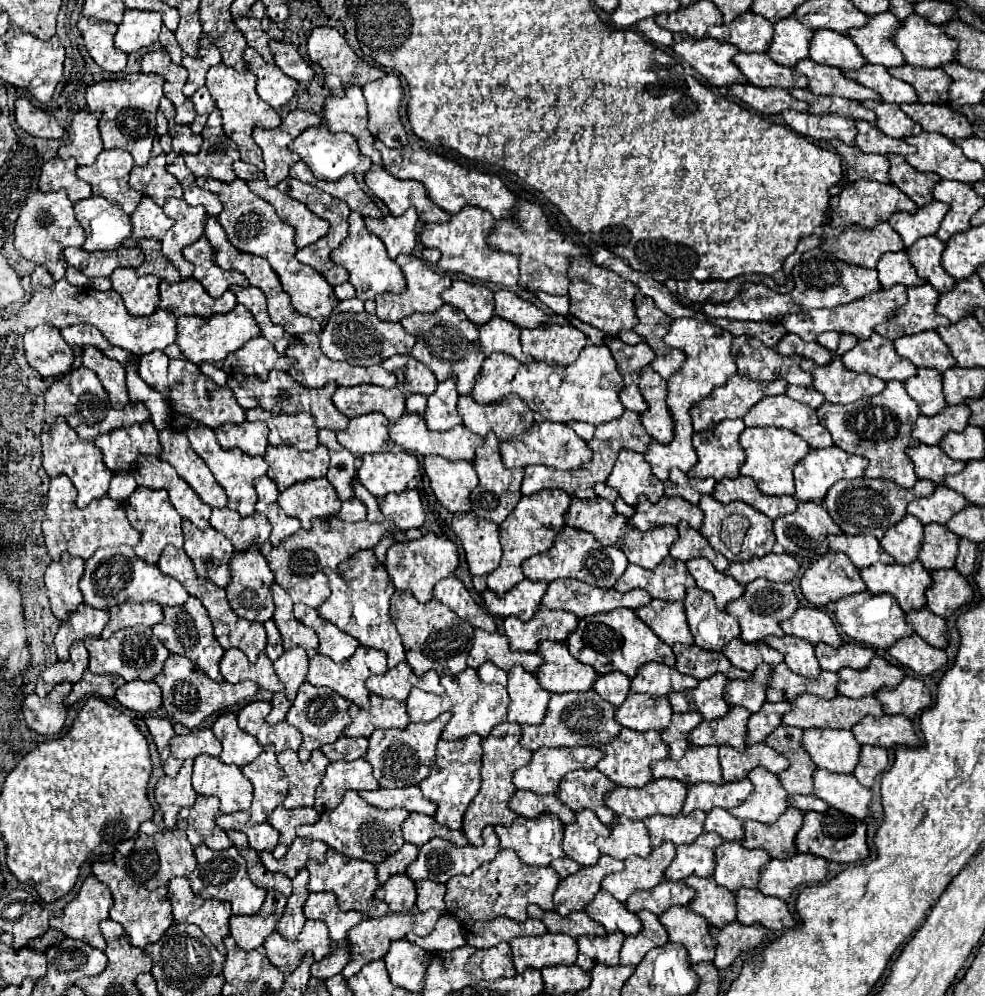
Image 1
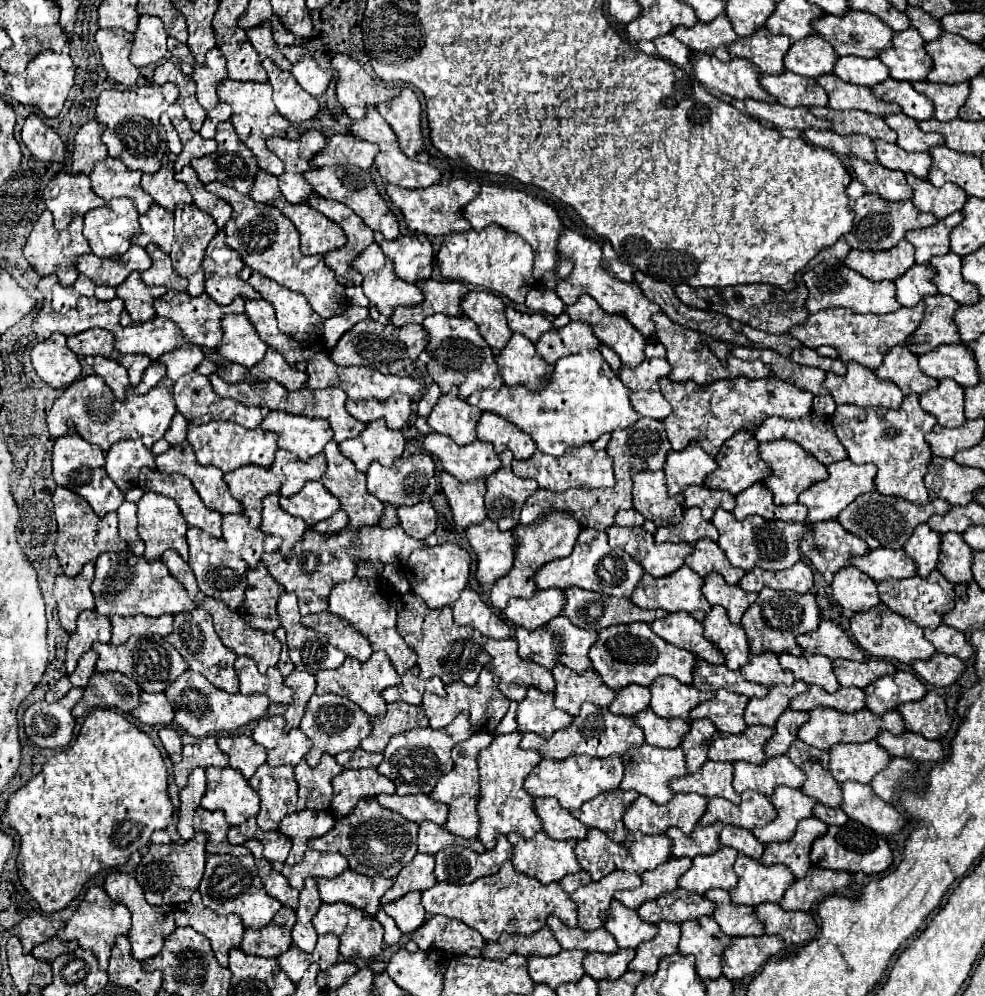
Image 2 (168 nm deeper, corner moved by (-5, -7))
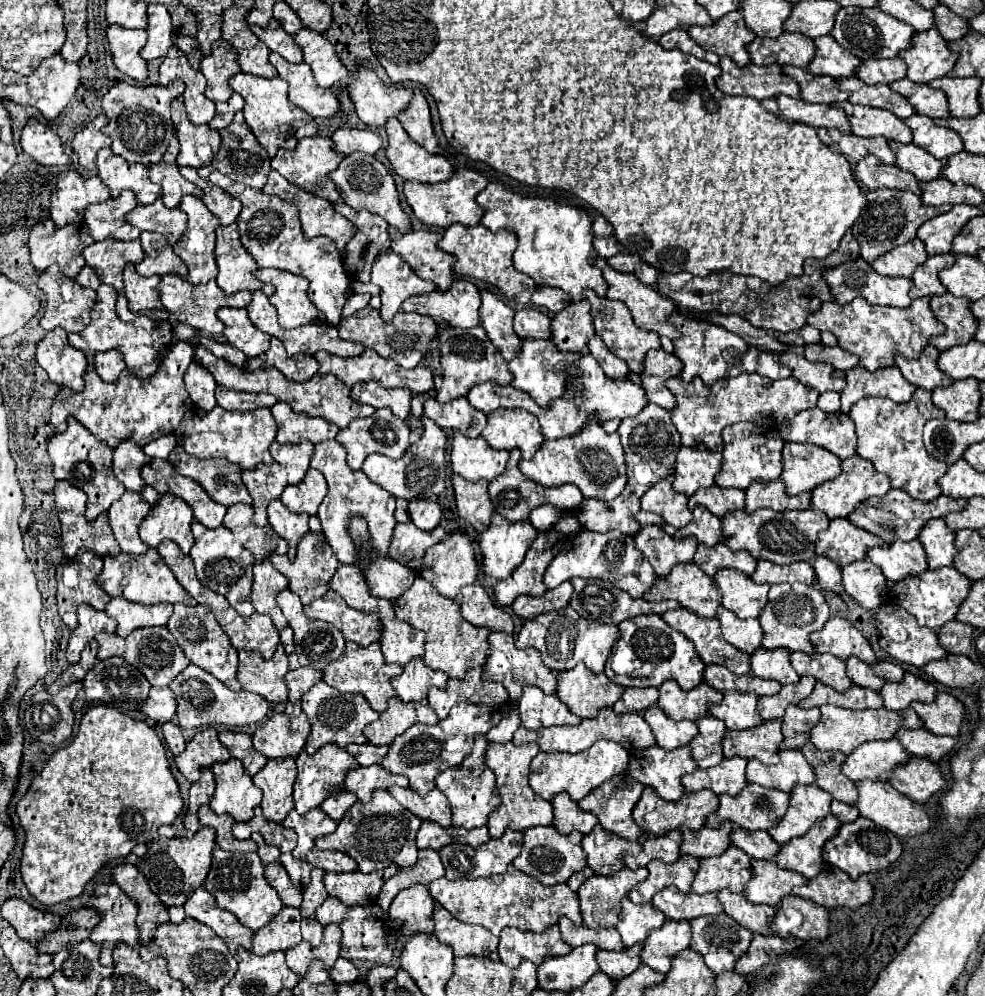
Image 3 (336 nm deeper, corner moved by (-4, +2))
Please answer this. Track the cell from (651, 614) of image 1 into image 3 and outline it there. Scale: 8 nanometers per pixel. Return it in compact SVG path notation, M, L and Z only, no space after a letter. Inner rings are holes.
M685 607L667 611L661 617L667 625L671 625L679 633L683 633L695 645L695 651L699 653L699 657L703 659L705 665L711 665L711 663L725 665L729 671L733 671L737 675L749 673L751 655L743 653L741 649L733 647L731 643L727 643L723 639L717 617L701 619Z

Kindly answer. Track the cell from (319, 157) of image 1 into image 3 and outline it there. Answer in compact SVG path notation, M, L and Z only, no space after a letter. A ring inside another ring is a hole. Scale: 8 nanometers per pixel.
M337 129L331 139L333 139L333 149L343 155L355 151L375 155L383 145L379 133L371 129Z

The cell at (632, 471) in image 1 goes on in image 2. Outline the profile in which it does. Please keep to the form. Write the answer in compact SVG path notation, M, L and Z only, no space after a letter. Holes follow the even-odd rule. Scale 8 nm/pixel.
M664 470L638 472L632 480L632 506L654 524L676 524L682 520L684 496L668 496Z

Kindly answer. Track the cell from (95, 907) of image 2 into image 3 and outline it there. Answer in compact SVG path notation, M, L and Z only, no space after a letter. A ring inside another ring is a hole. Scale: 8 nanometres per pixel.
M99 883L99 885L95 885L95 893L91 895L87 907L91 907L91 909L101 913L101 921L97 923L97 927L93 929L93 933L89 937L93 943L103 947L99 963L101 965L113 965L113 949L115 949L117 943L127 943L131 947L135 947L139 943L139 931L137 931L137 923L135 923L137 903L127 893L123 893L117 885Z

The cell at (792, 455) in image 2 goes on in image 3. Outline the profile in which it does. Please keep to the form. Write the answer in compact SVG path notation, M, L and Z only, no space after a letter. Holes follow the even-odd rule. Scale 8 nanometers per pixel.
M785 443L781 479L789 495L813 491L823 481L835 479L841 473L841 459L817 445Z

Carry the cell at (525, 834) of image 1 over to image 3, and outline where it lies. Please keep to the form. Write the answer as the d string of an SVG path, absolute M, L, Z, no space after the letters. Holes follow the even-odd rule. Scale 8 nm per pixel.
M531 827L531 829L525 829L523 831L523 849L521 849L521 855L513 861L513 865L535 877L537 881L541 881L543 885L559 885L559 883L565 883L573 873L581 871L587 867L585 863L585 853L583 853L583 847L581 847L581 839L583 835L573 831L569 835L563 835L559 831L555 831L555 827Z

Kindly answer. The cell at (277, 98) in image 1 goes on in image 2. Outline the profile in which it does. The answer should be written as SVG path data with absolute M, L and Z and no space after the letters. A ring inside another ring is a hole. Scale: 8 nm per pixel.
M264 58L262 66L268 72L268 82L274 88L274 106L286 120L300 124L318 114L318 100L310 96L290 72L280 70L268 58Z

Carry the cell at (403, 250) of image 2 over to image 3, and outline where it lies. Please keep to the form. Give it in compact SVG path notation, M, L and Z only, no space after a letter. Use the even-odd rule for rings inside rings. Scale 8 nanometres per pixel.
M391 229L391 233L393 233L393 245L391 245L391 249L397 255L401 255L413 267L413 271L421 279L433 281L441 291L447 291L451 287L451 283L455 281L455 275L451 273L455 259L453 259L453 255L449 255L449 253L445 253L445 251L441 251L437 247L439 239L443 237L441 233L435 233L435 231L411 231L411 233L401 235L401 233L395 233L393 229Z

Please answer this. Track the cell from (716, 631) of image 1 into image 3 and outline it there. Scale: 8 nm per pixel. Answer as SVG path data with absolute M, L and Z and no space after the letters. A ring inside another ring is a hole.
M725 607L719 609L717 619L721 621L725 641L735 645L737 649L751 655L753 651L757 651L761 647L763 629L759 625L759 619L739 619L737 615L733 615L733 611L729 611Z

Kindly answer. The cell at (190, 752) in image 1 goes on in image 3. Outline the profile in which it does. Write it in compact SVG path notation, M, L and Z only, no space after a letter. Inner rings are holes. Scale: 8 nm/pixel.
M213 727L197 733L187 743L187 749L175 757L175 765L185 779L195 783L201 777L201 769L211 767L213 763L223 763L223 761L231 759L229 751L221 745L217 735L219 733Z

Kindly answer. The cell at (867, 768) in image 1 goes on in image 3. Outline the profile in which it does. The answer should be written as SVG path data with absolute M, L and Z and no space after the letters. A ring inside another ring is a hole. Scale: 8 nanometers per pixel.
M911 757L907 765L897 767L893 771L889 783L909 799L917 803L925 803L933 793L945 787L945 779L935 763L923 757Z

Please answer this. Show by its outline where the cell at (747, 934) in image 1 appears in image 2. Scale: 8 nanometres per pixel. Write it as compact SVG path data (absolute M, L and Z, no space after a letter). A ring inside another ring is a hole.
M738 936L732 938L730 946L722 954L722 972L728 980L740 980L754 974L766 960L784 948L780 936Z

